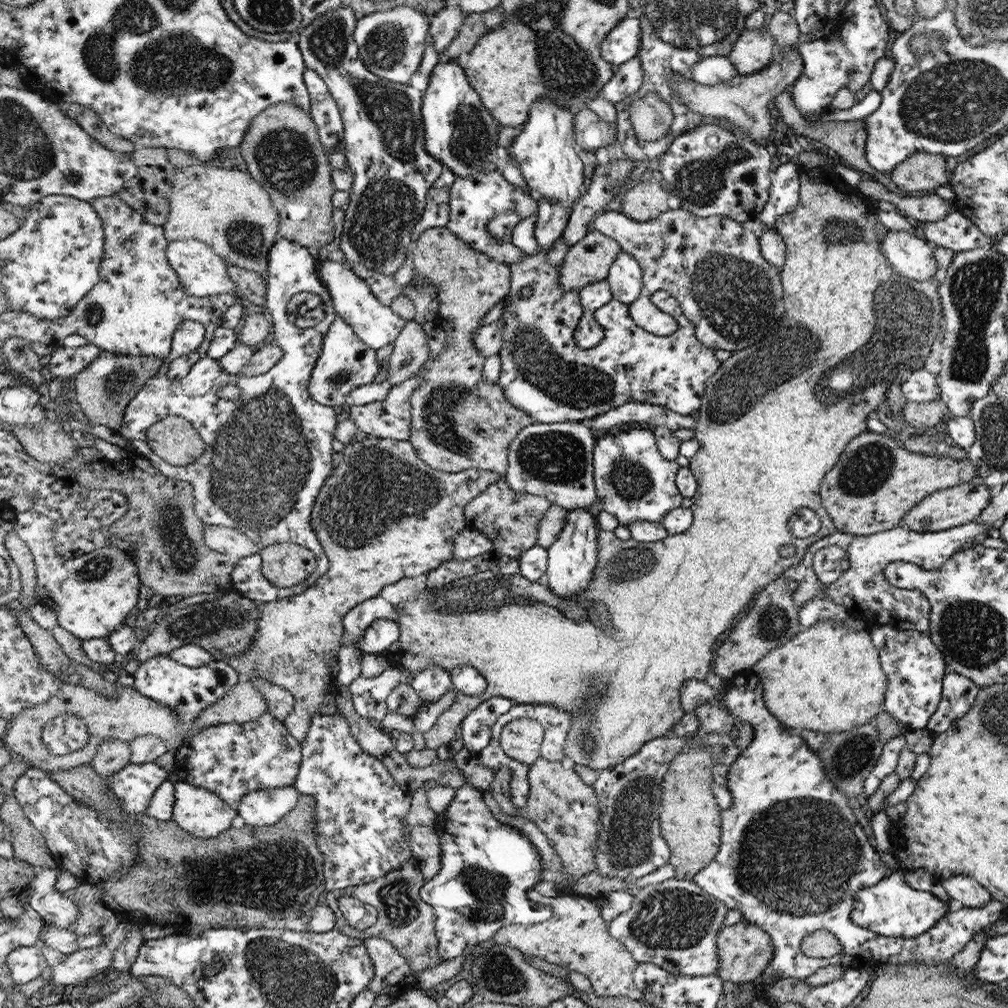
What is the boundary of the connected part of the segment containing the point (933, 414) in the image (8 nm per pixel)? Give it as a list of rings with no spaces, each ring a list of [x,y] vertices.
[[[942,398],[928,402],[907,401],[903,406],[903,415],[908,424],[915,426],[919,433],[936,432],[936,425],[947,414],[949,408]]]

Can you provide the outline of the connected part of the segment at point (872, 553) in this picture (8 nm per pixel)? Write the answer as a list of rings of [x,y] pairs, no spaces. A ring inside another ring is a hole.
[[[972,521],[959,527],[954,527],[940,532],[914,532],[904,526],[891,528],[887,531],[877,532],[866,536],[856,536],[846,532],[834,531],[830,536],[817,540],[807,549],[802,563],[796,567],[788,568],[776,579],[792,580],[798,583],[794,592],[794,608],[798,613],[808,601],[816,598],[828,598],[838,608],[844,608],[850,617],[862,619],[868,628],[893,627],[900,631],[928,632],[931,628],[931,603],[928,597],[920,590],[902,589],[892,586],[884,576],[884,569],[888,564],[904,561],[924,568],[924,571],[935,571],[942,567],[960,548],[974,545],[985,537],[988,524]],[[825,547],[841,547],[848,556],[849,567],[834,582],[820,582],[813,570],[817,550]]]

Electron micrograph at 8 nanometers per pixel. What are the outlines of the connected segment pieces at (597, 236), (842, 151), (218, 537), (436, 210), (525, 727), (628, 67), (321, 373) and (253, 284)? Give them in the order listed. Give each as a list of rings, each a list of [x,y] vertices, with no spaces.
[[[595,229],[588,231],[576,244],[568,249],[563,263],[558,267],[559,285],[561,289],[569,291],[576,289],[578,292],[587,284],[606,279],[610,274],[611,264],[615,262],[617,256],[621,253],[622,246],[619,241]]]
[[[785,91],[784,93],[776,96],[774,103],[776,103],[776,108],[781,114],[783,122],[789,126],[790,130],[794,131],[797,137],[800,137],[800,139],[805,139],[805,142],[820,141],[824,143],[828,149],[834,150],[834,153],[837,154],[837,157],[840,157],[842,162],[849,167],[853,167],[858,171],[864,172],[864,174],[873,176],[874,179],[884,185],[886,190],[889,190],[892,193],[899,193],[903,196],[908,196],[908,193],[898,188],[896,184],[894,184],[893,180],[891,179],[891,173],[878,172],[878,170],[874,170],[875,168],[871,168],[869,162],[866,160],[865,148],[868,135],[866,135],[866,123],[864,122],[865,118],[860,118],[858,120],[830,120],[818,122],[807,121],[793,105],[791,94],[786,93]]]
[[[206,524],[203,537],[206,546],[234,561],[261,552],[261,548],[256,546],[249,536],[225,524],[222,526]]]
[[[445,167],[443,174],[428,189],[424,214],[422,214],[420,222],[410,232],[413,246],[426,229],[444,227],[445,224],[448,224],[450,189],[456,179],[457,175],[448,167]]]
[[[530,718],[511,720],[501,729],[499,745],[508,757],[532,764],[540,757],[543,726]]]
[[[636,55],[627,60],[627,63],[618,66],[614,78],[604,86],[602,92],[606,100],[616,106],[628,96],[636,94],[642,88],[643,80],[642,62]]]
[[[337,316],[323,339],[322,355],[311,376],[311,396],[324,406],[338,406],[345,402],[345,398],[355,388],[374,383],[382,377],[383,372],[376,361],[376,352],[368,348],[346,320]]]
[[[227,266],[229,277],[236,283],[237,291],[244,296],[254,307],[264,304],[263,310],[267,311],[266,298],[267,283],[256,272],[239,266]]]

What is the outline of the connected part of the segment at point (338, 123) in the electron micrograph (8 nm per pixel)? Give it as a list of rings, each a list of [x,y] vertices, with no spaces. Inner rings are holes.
[[[312,69],[304,72],[304,81],[307,84],[308,93],[311,94],[312,110],[310,116],[318,125],[319,137],[327,152],[331,153],[343,142],[343,122],[336,100],[322,78]]]

